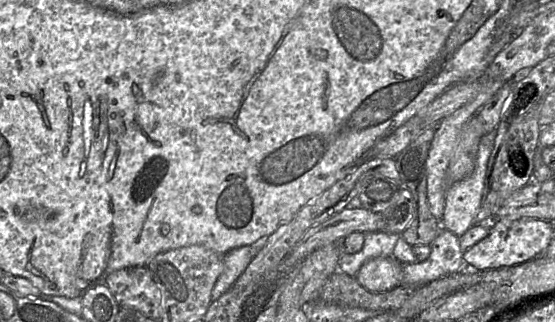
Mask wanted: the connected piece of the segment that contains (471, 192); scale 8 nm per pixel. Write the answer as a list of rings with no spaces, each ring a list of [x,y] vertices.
[[[495,132],[481,138],[473,173],[451,184],[446,191],[441,225],[458,237],[476,223],[476,216],[483,202],[486,170],[494,140]]]

